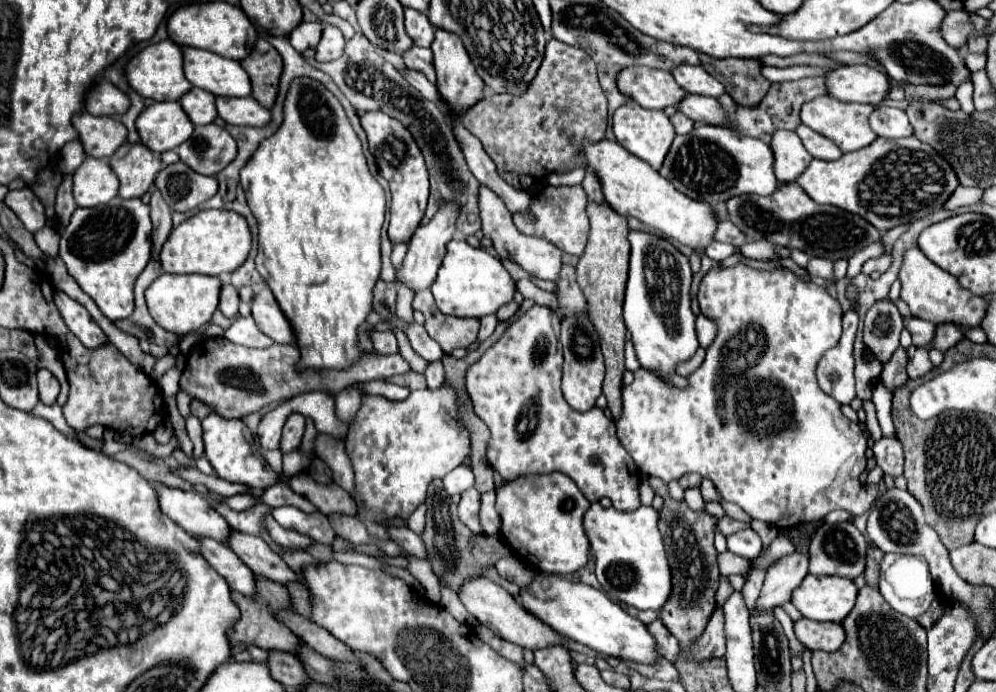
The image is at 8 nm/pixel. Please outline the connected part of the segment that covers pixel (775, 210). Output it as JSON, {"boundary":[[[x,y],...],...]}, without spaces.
{"boundary":[[[797,183],[781,185],[773,197],[757,197],[757,195],[739,195],[727,201],[729,221],[733,221],[739,231],[751,239],[767,239],[777,247],[801,249],[811,257],[827,257],[831,261],[845,259],[855,255],[859,249],[877,241],[881,233],[863,217],[843,211],[833,205],[815,203]]]}

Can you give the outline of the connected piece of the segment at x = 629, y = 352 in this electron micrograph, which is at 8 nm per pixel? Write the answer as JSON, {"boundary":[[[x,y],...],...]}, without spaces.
{"boundary":[[[627,342],[628,347],[625,347],[624,356],[625,356],[625,367],[627,370],[635,372],[637,369],[640,368],[640,364],[637,360],[634,347],[632,346],[631,342]]]}

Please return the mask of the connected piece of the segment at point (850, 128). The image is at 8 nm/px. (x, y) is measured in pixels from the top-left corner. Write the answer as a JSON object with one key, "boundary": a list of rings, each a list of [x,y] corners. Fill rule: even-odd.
{"boundary":[[[821,95],[815,97],[813,101],[807,101],[801,107],[801,121],[803,125],[811,127],[813,131],[817,131],[819,135],[825,135],[827,139],[831,139],[833,143],[837,143],[837,147],[847,153],[847,151],[857,151],[867,147],[877,135],[873,133],[873,129],[869,127],[869,115],[873,111],[873,105],[863,105],[863,103],[843,103],[831,95]]]}

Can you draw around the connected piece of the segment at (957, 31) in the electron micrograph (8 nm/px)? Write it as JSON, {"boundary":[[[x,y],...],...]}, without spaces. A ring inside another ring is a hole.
{"boundary":[[[949,11],[945,15],[939,31],[941,31],[941,37],[947,41],[947,45],[959,49],[967,43],[967,37],[973,31],[973,25],[965,11]]]}

